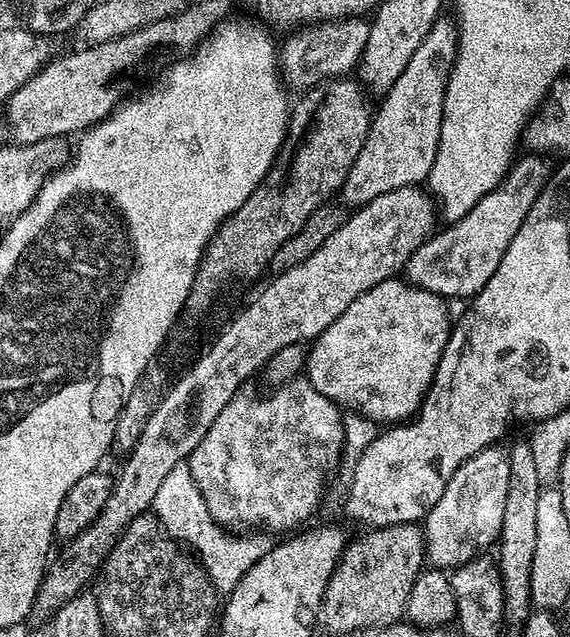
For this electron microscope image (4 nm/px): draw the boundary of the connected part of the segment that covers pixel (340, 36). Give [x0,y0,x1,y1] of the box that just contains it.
[279,17,370,90]

